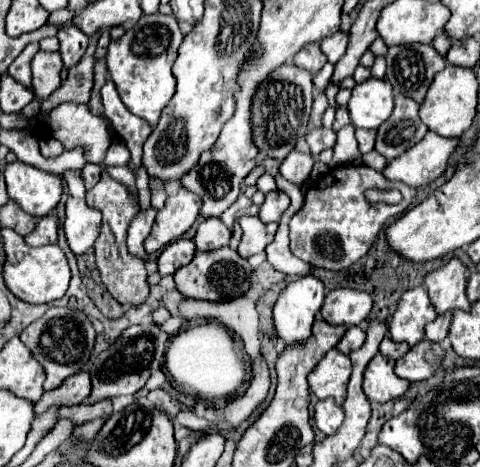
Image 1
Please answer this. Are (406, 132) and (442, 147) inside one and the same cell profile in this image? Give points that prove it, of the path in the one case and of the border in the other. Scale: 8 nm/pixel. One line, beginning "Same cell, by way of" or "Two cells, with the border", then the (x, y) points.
Two cells, with the border (387, 161), (393, 160), (407, 152), (414, 144), (420, 142), (429, 131)

